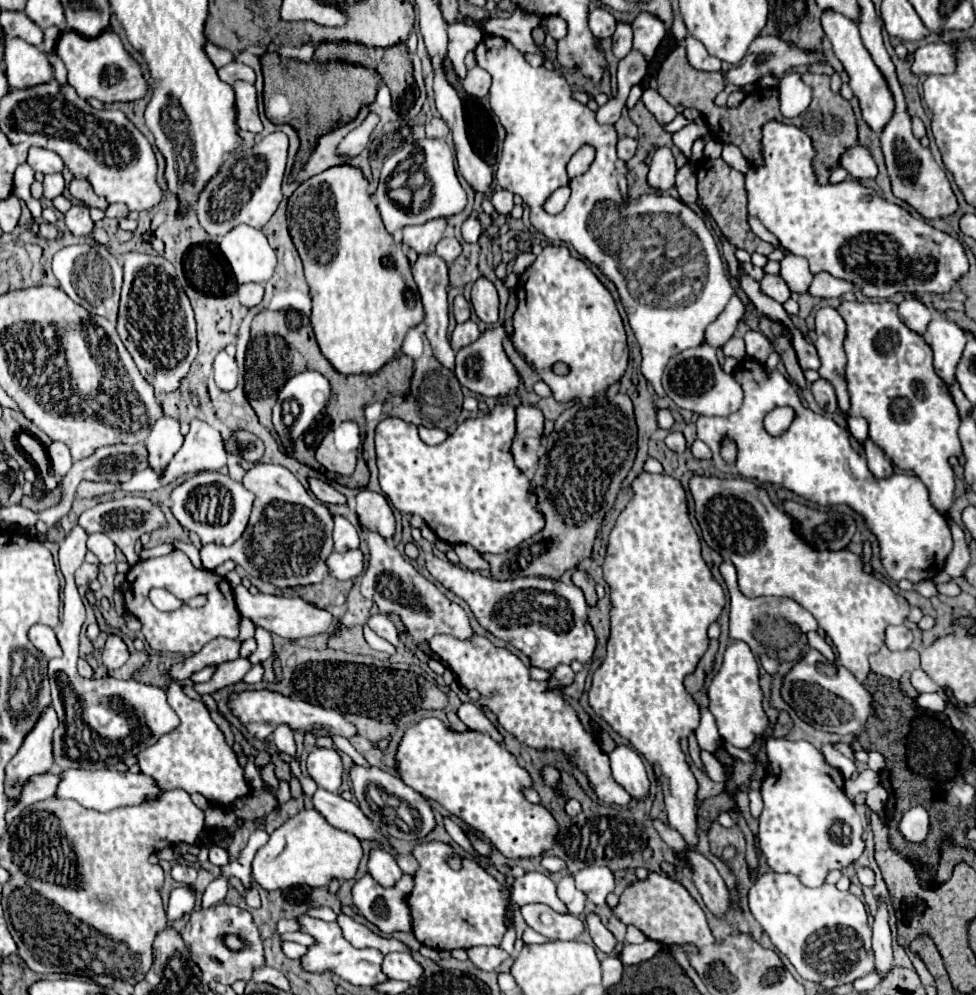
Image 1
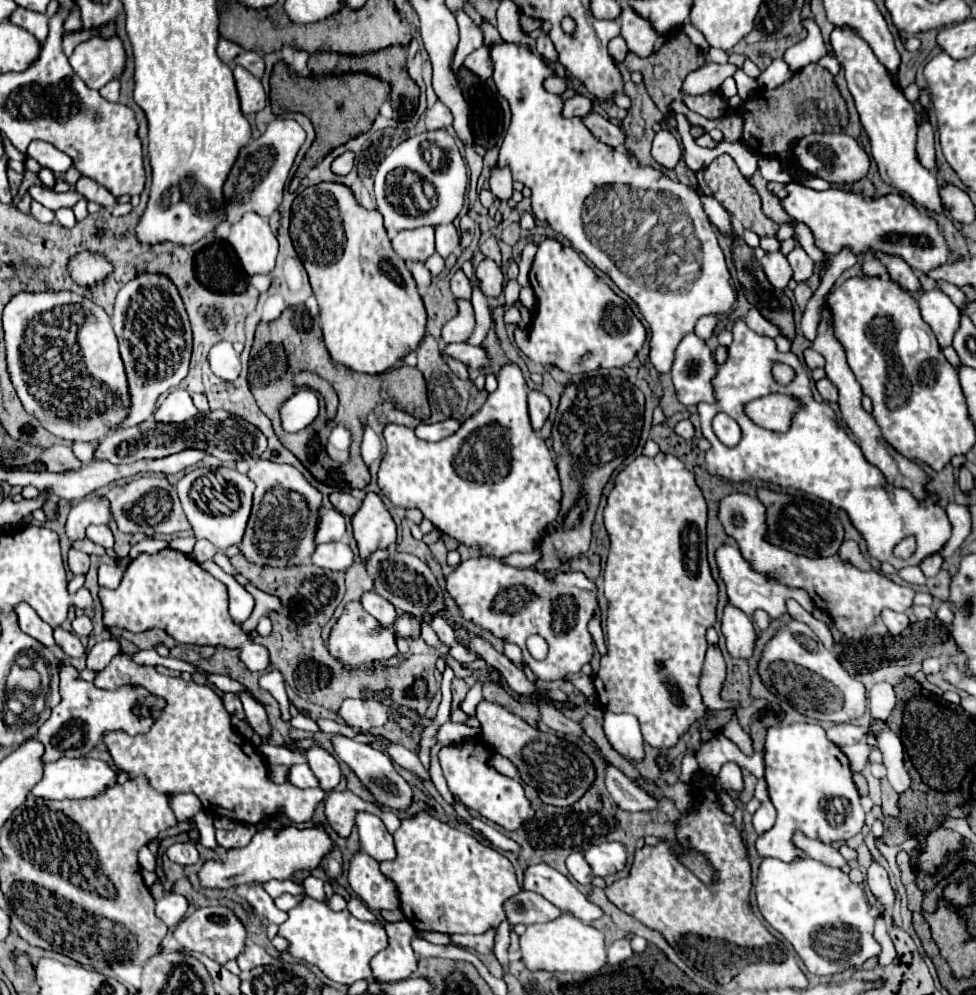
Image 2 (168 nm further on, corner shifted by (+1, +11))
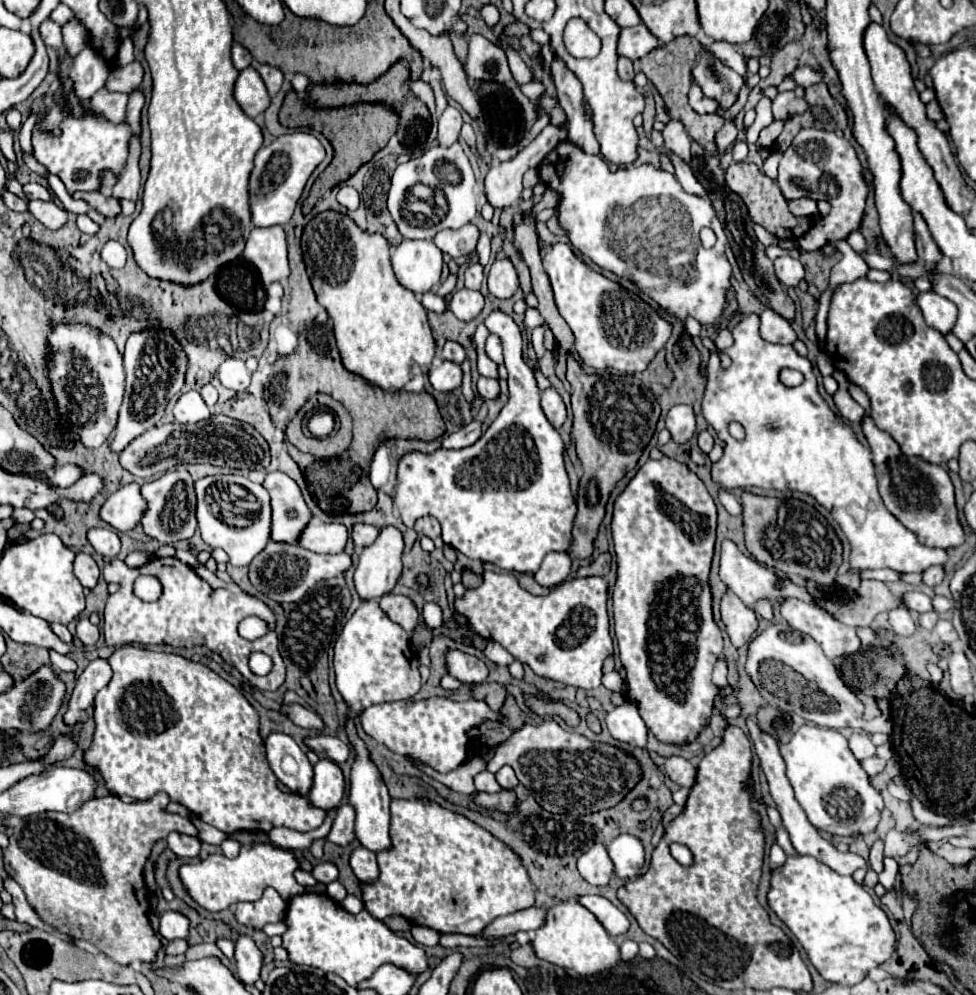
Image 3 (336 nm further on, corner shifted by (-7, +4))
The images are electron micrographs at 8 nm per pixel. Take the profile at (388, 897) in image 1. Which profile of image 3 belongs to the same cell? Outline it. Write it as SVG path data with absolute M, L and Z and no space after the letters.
M359 846L351 854L351 868L357 876L359 882L363 884L373 884L379 880L379 866L377 866L377 856L375 852Z

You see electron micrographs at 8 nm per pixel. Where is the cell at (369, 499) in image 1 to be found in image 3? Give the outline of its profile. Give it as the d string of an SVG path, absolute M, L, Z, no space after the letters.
M395 526L381 528L377 540L361 550L355 570L355 588L363 600L393 590L403 568L401 554L403 536Z

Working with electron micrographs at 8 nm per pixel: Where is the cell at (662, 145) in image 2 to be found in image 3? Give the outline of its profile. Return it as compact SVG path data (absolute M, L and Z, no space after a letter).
M671 120L665 130L663 130L663 138L665 138L665 152L673 152L677 154L683 162L691 160L689 148L691 148L691 138L685 132L683 124L677 120Z

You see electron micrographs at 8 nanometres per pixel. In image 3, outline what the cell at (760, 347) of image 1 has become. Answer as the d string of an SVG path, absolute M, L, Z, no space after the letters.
M765 308L759 318L761 318L759 332L761 332L763 340L773 342L773 344L793 344L797 340L791 324L787 320L783 320L771 308Z

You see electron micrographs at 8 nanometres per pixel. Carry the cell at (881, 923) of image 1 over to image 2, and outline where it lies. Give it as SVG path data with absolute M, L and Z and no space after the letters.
M873 861L873 863L869 865L869 869L867 869L867 883L869 883L873 895L877 897L879 905L881 905L879 911L883 913L883 911L895 901L895 895L893 895L893 889L891 889L891 885L889 885L887 871L885 871L877 861Z

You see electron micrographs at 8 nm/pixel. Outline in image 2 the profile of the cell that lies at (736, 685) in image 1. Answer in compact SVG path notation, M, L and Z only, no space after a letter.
M731 603L725 605L721 631L727 639L727 649L733 657L743 657L743 659L751 657L757 637L753 623L741 609L735 609Z

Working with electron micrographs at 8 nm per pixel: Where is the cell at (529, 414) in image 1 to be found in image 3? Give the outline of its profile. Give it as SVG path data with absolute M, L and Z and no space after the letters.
M553 388L541 392L541 408L543 408L547 420L553 424L553 428L559 430L567 418L567 412L565 412L565 404L563 404L561 396Z

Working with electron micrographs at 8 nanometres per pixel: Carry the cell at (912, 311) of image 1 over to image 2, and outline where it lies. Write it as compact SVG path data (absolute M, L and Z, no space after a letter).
M883 257L881 261L885 263L891 279L893 279L895 283L899 283L901 289L905 289L905 291L909 291L909 293L915 293L915 291L921 289L917 275L913 273L913 269L911 269L901 257Z

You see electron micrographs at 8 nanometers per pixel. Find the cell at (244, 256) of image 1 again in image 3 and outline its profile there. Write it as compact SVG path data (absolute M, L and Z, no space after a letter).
M281 226L253 228L243 254L251 264L257 266L263 284L281 282L289 276L287 240Z

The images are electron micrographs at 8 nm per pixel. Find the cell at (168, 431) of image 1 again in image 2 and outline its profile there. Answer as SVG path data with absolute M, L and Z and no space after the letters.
M175 389L167 395L167 399L155 409L155 419L161 423L183 423L187 417L193 417L197 407L191 401L191 395L185 389Z

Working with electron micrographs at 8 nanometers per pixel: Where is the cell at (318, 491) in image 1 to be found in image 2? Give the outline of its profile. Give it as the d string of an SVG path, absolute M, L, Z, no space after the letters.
M333 493L331 495L331 503L333 503L333 507L339 511L339 513L343 513L343 515L347 515L347 517L353 517L355 515L355 509L359 509L359 501L357 499L353 499L349 493Z

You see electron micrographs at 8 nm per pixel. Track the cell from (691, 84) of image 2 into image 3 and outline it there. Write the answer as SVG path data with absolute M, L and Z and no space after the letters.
M693 84L689 90L689 106L699 114L709 114L719 110L719 102L715 98L707 98L699 88L699 84Z

